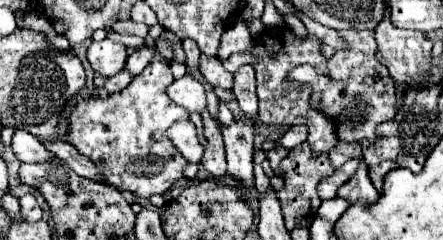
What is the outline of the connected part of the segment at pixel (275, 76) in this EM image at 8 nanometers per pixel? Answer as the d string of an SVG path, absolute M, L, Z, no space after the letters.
M276 26L276 28L266 28L260 36L252 40L252 46L244 52L232 54L226 62L224 68L228 72L236 72L240 66L250 64L256 70L256 80L258 80L258 118L260 122L266 122L268 125L276 126L295 126L306 125L310 134L308 134L308 144L312 146L314 154L328 152L336 146L336 128L332 126L332 118L328 114L320 114L320 110L312 110L308 106L308 98L312 94L310 86L292 86L288 82L288 70L310 64L320 70L320 74L328 74L326 68L326 58L322 56L322 42L316 38L316 34L306 34L306 36L296 36L292 28Z

